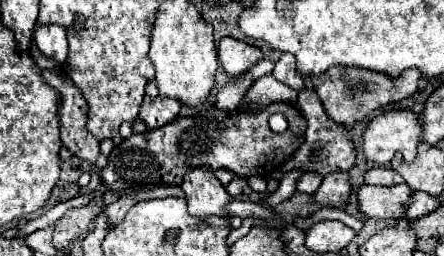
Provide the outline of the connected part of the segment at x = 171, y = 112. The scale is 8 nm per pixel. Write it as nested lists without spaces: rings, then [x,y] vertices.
[[[145,98],[143,100],[143,106],[141,106],[141,112],[139,112],[139,118],[151,128],[161,128],[169,122],[173,122],[177,116],[179,116],[179,108],[181,108],[181,102],[175,100],[175,98]]]

